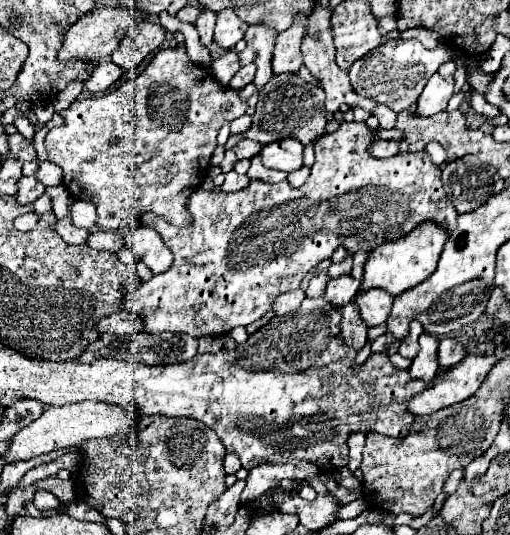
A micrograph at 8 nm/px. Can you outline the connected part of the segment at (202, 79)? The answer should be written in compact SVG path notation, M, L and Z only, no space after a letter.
M178 44L174 50L160 50L138 78L126 82L118 90L106 96L76 100L62 112L64 124L54 126L46 134L44 144L50 160L62 168L62 184L72 198L86 200L96 206L96 224L100 230L132 230L138 226L138 216L144 212L154 212L170 224L186 226L192 224L192 216L186 210L190 194L184 190L198 188L202 184L216 148L218 130L224 122L246 114L246 110L248 102L242 100L236 90L220 86L218 80L210 76L210 70L194 64L186 54L186 48Z

